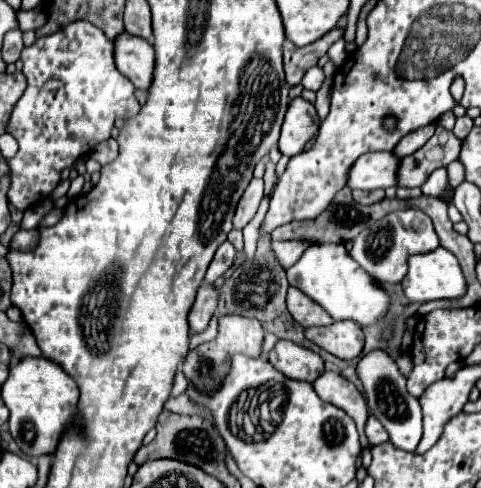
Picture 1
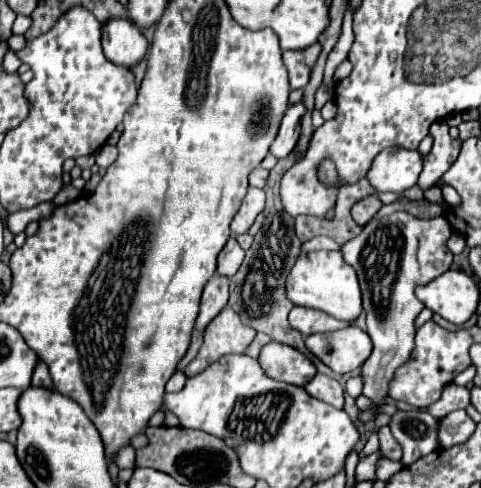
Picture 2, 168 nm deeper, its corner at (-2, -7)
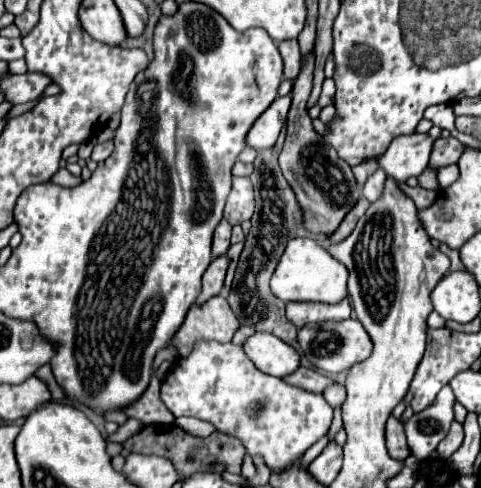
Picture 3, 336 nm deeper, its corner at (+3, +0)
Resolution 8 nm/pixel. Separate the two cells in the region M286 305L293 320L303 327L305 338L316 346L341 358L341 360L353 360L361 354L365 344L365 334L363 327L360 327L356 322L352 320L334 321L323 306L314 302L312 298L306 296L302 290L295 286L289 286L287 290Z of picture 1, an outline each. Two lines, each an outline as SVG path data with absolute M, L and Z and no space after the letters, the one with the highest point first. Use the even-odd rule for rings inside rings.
M289 286L287 290L286 305L293 320L304 330L308 327L328 326L335 322L323 306L295 286Z
M352 320L335 321L328 326L308 327L305 338L341 360L353 360L364 348L363 327Z

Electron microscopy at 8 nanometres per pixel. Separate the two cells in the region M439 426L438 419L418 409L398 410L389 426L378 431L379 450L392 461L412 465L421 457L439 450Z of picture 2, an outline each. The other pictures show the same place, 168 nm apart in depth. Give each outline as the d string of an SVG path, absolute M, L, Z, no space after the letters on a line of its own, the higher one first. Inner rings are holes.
M418 409L398 410L392 416L389 427L392 430L392 436L402 447L403 465L412 465L421 457L439 450L439 426L438 419Z
M381 427L378 431L378 435L380 442L379 450L382 451L382 454L392 461L401 461L403 456L402 447L398 441L396 441L396 438L392 436L390 427Z

